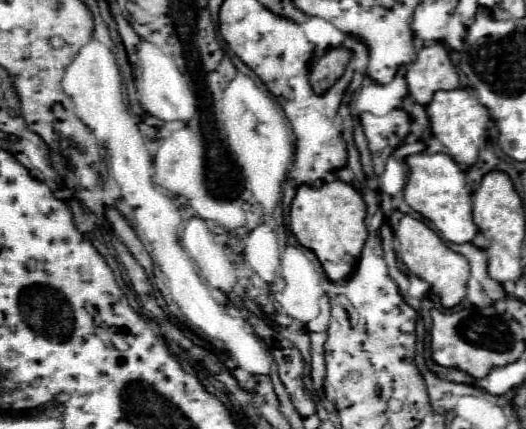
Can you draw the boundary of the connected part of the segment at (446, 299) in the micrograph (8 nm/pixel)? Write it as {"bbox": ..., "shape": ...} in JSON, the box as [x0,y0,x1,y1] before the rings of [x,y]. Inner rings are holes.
{"bbox":[394,215,470,307],"shape":[[[404,215],[400,219],[398,229],[394,231],[394,239],[396,239],[396,253],[402,259],[402,263],[416,277],[432,285],[432,291],[440,295],[440,301],[444,307],[456,307],[464,299],[466,283],[470,277],[470,265],[468,265],[468,259],[464,259],[464,255],[448,249],[444,241],[424,221],[414,219],[410,215]]]}

